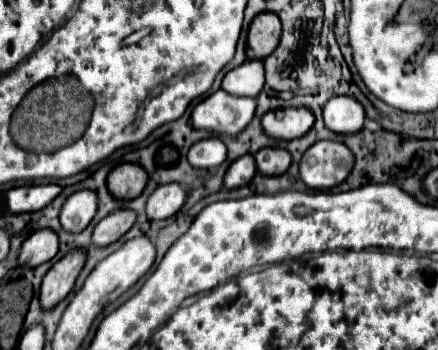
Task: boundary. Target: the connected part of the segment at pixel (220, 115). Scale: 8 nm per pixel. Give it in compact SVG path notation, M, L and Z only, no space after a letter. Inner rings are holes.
M223 90L207 96L191 112L193 128L237 136L255 114L255 98L229 96Z

